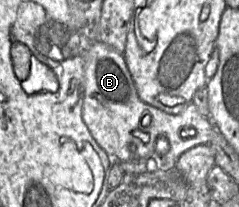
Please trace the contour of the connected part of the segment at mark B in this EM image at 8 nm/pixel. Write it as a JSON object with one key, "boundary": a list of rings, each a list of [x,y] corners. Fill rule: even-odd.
{"boundary":[[[99,39],[92,42],[84,66],[82,119],[97,144],[107,153],[110,163],[111,157],[117,162],[153,159],[157,162],[154,167],[166,171],[184,152],[200,144],[210,144],[217,129],[210,118],[200,114],[193,102],[176,115],[144,103],[138,96],[124,55]],[[135,130],[146,133],[149,141],[144,143],[135,136]],[[159,137],[165,137],[170,144],[165,155],[155,151]]]}

